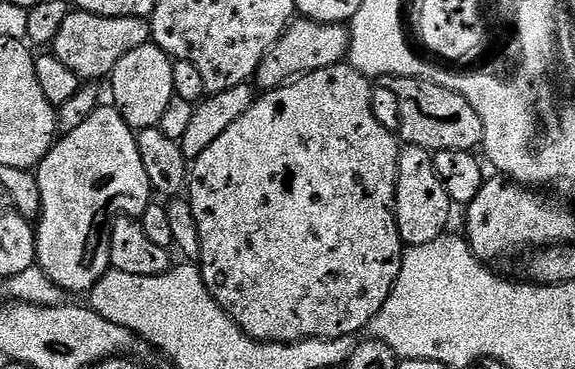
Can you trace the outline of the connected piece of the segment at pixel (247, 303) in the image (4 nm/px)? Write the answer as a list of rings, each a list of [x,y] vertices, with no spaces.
[[[348,62],[296,77],[290,83],[258,95],[247,114],[243,114],[239,122],[231,122],[231,126],[227,126],[227,130],[223,130],[223,134],[219,134],[219,138],[215,138],[208,149],[192,161],[187,181],[187,199],[199,230],[201,277],[213,301],[253,340],[263,340],[266,344],[295,344],[298,340],[356,337],[356,332],[364,328],[366,331],[372,325],[383,302],[387,302],[394,282],[399,278],[403,245],[397,229],[395,209],[402,145],[398,137],[392,131],[389,133],[381,125],[380,118],[373,113],[373,88],[369,84],[372,84],[370,77],[355,70]]]

